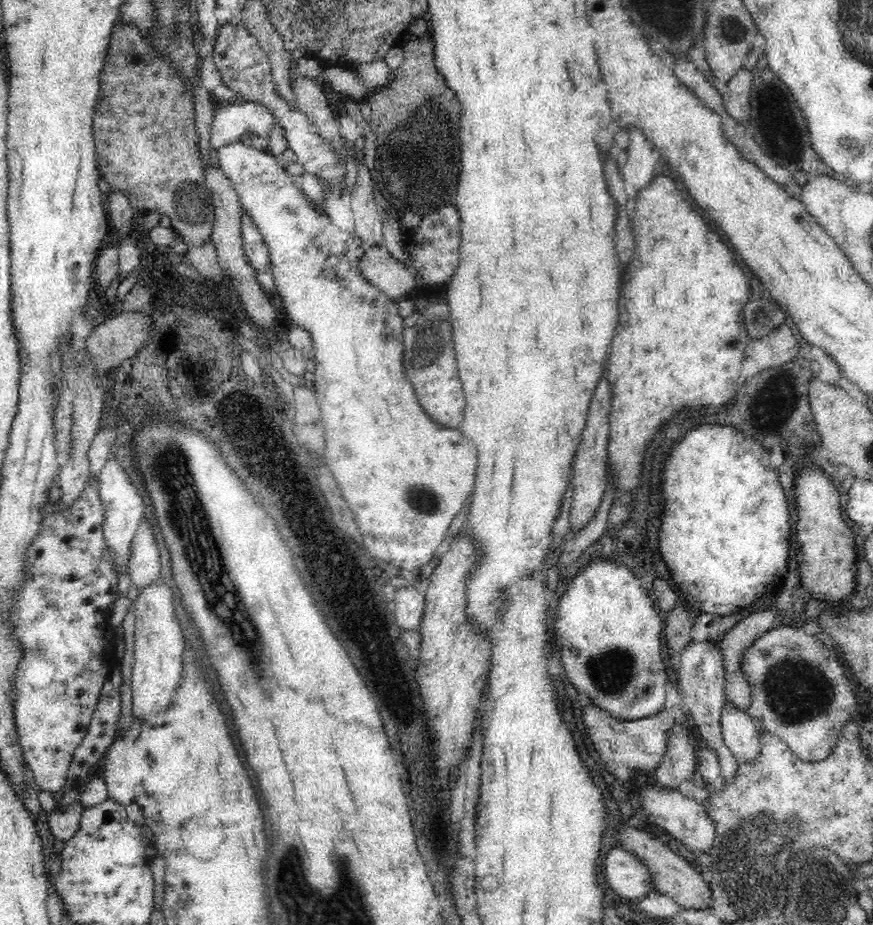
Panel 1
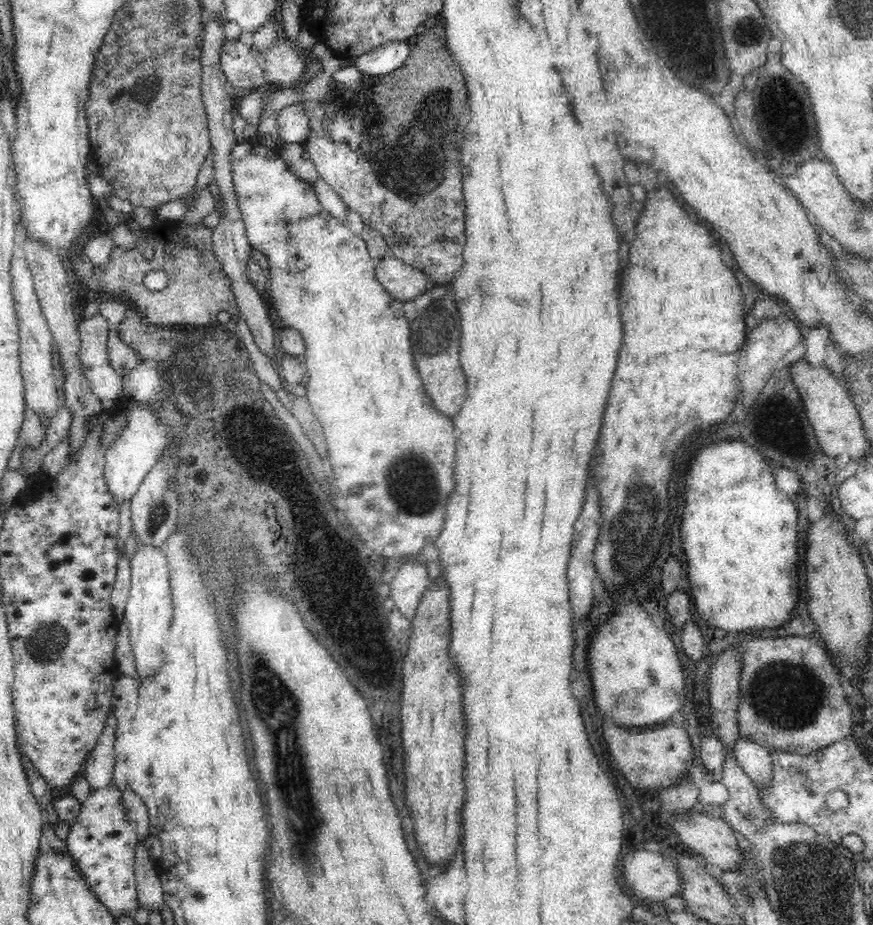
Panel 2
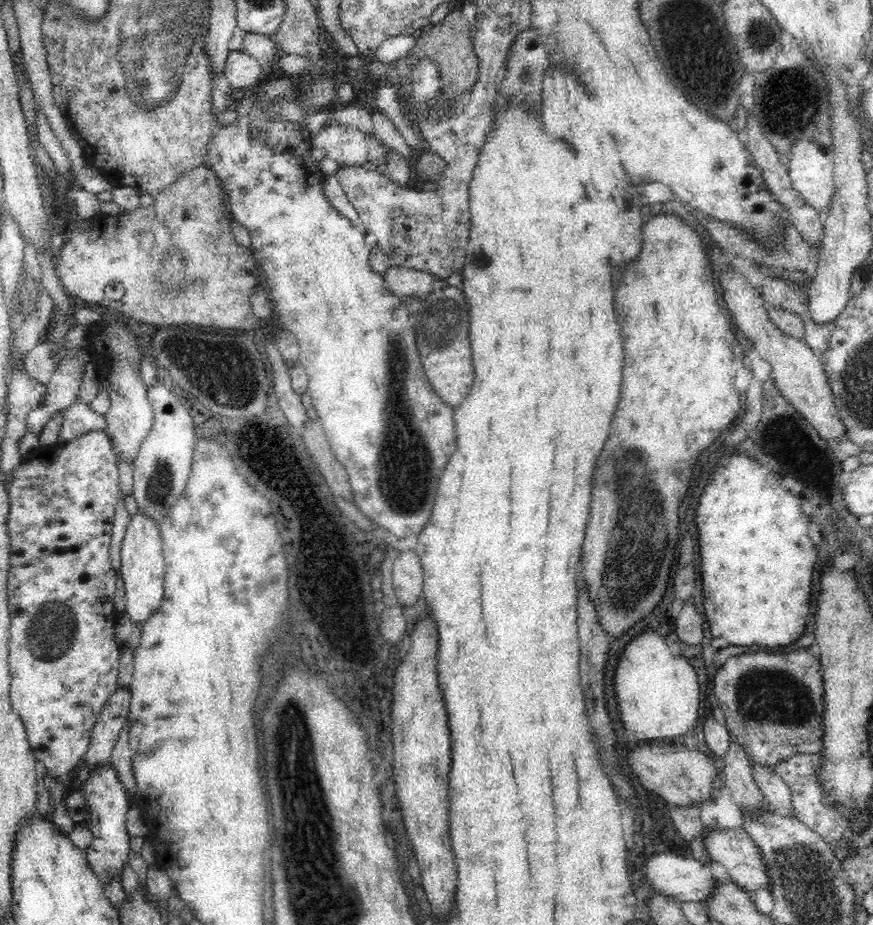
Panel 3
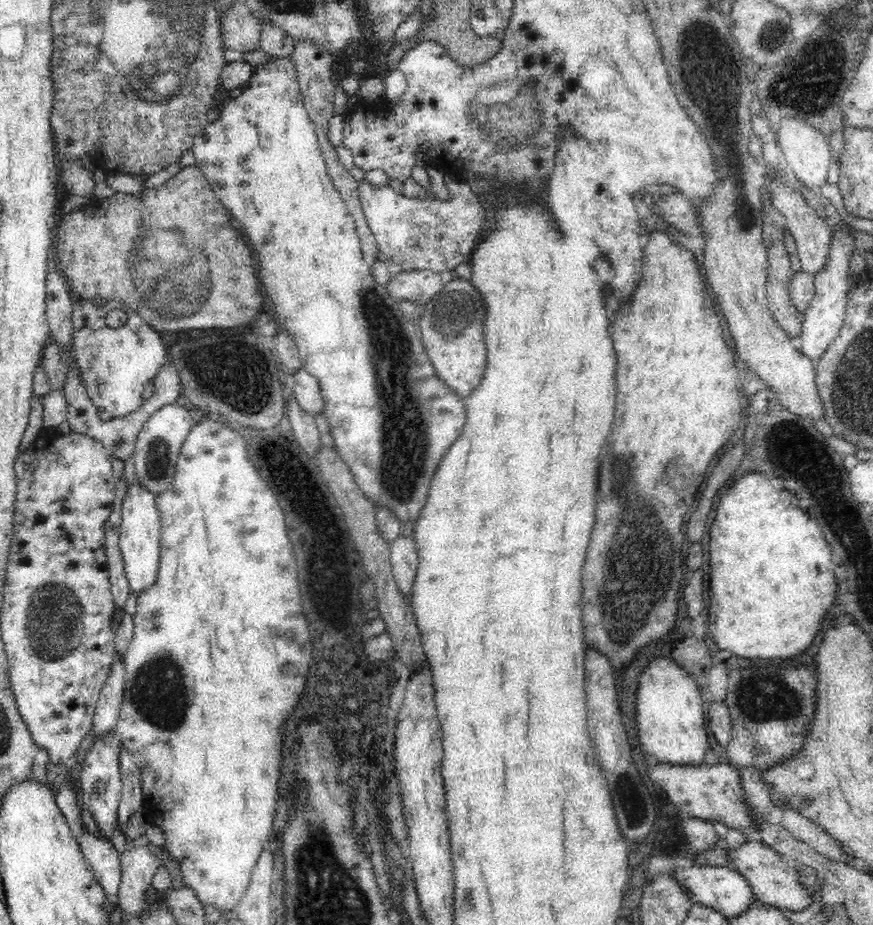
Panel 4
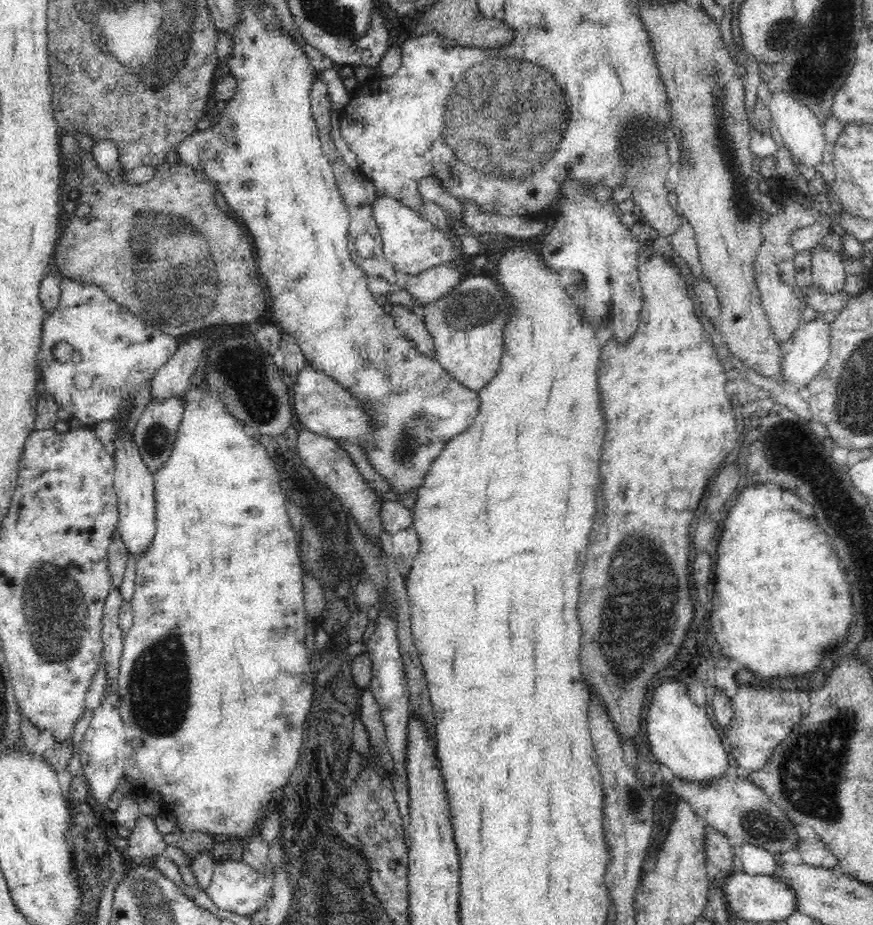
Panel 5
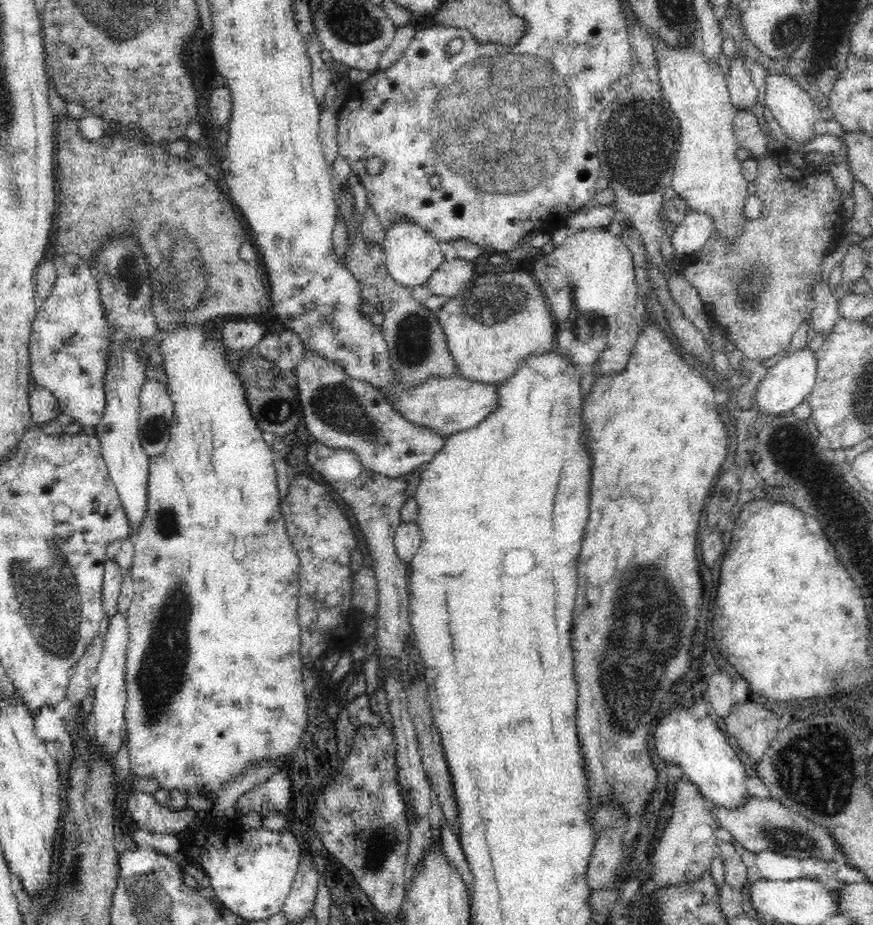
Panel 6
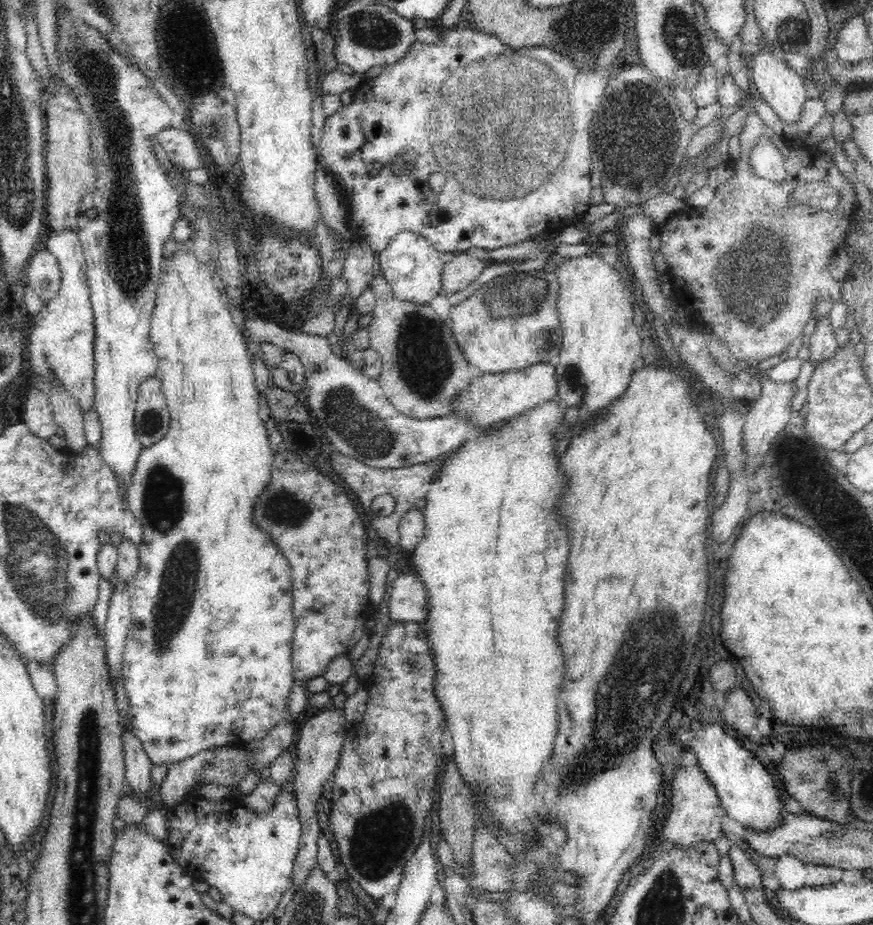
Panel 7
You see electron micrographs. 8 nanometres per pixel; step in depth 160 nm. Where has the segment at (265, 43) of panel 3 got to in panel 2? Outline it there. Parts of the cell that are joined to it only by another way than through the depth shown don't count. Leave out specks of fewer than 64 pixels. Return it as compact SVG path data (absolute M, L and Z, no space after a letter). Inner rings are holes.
M283 33L276 38L272 47L261 55L264 55L264 70L272 76L275 87L287 89L300 86L300 78L308 61L298 54L298 50L288 42Z

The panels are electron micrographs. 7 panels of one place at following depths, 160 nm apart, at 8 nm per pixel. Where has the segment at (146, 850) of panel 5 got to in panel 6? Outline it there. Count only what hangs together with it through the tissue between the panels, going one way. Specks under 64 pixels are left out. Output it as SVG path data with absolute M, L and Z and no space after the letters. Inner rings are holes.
M132 792L128 797L126 810L132 818L132 826L151 832L183 831L193 823L196 812L186 807L170 811L160 806L150 792Z

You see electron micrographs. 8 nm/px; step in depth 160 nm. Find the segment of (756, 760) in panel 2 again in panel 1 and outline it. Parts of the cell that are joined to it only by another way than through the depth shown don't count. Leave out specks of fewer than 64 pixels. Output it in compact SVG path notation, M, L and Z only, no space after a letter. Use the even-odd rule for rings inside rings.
M725 701L720 724L724 743L738 761L751 761L760 756L760 731L746 709Z

